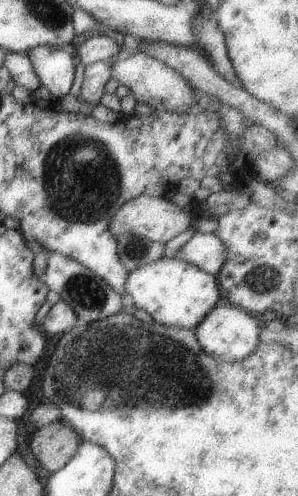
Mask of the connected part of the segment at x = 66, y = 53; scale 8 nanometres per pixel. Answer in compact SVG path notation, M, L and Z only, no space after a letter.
M33 47L27 55L41 85L47 87L54 100L58 101L69 93L75 67L71 48Z

